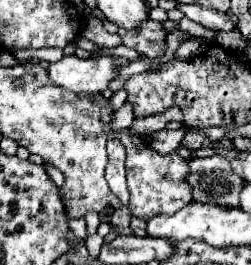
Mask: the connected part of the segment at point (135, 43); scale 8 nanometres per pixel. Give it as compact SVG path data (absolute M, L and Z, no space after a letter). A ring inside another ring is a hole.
M147 20L147 24L139 28L139 32L127 32L125 28L121 28L119 36L123 38L125 46L137 50L139 54L147 58L161 58L167 50L167 44L165 44L167 30L163 28L161 22Z

